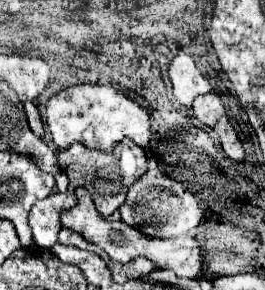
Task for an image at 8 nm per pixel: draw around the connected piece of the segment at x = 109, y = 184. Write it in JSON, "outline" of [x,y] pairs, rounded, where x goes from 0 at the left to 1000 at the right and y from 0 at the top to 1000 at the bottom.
{"outline":[[[472,476],[457,490],[442,490],[426,503],[419,524],[381,524],[381,517],[336,517],[321,497],[268,497],[253,517],[230,517],[215,531],[223,545],[223,572],[230,586],[260,607],[260,655],[283,655],[298,641],[321,641],[374,724],[374,738],[389,752],[404,752],[411,738],[426,738],[472,690],[479,648],[517,621],[509,593],[494,579],[479,579],[479,559],[457,552],[457,510],[525,510],[525,614],[555,593],[555,566],[562,566],[562,538],[555,517],[517,503],[502,483]]]}

